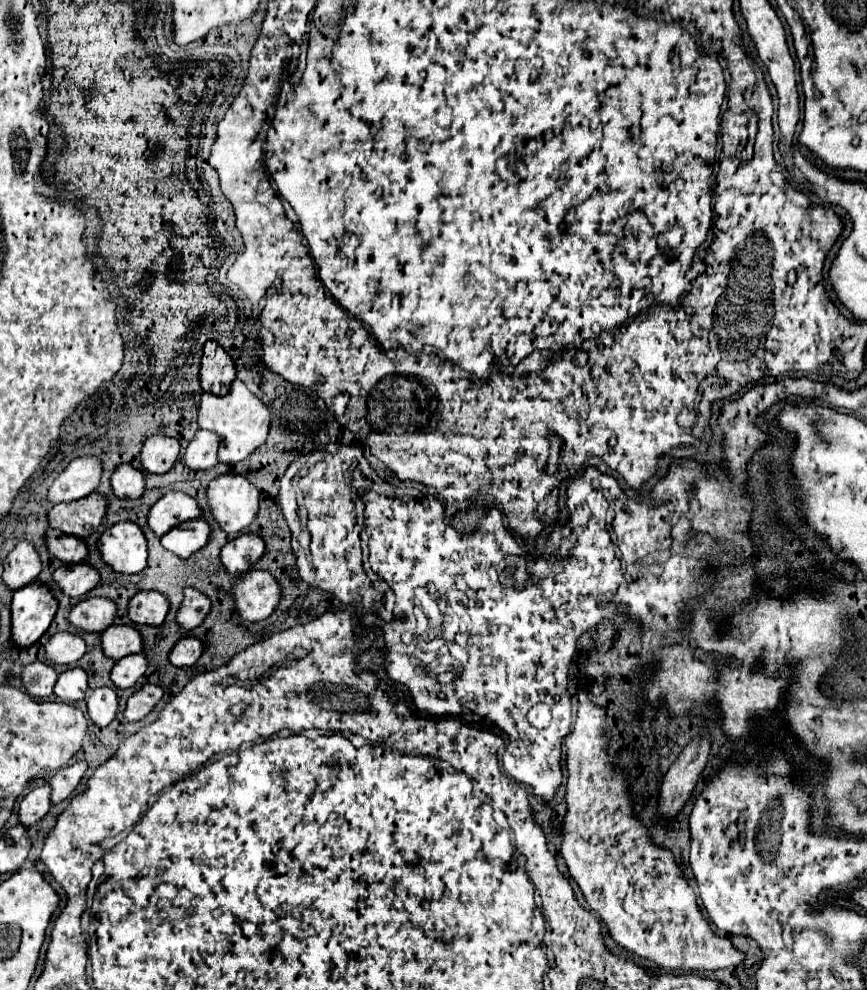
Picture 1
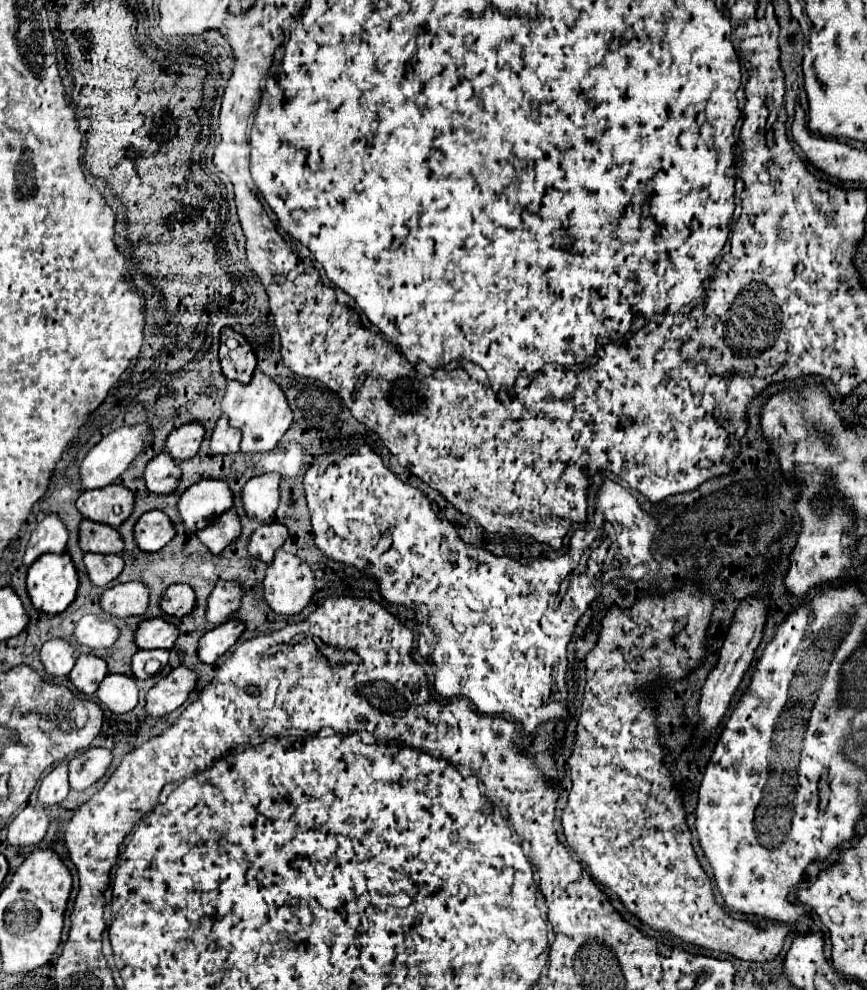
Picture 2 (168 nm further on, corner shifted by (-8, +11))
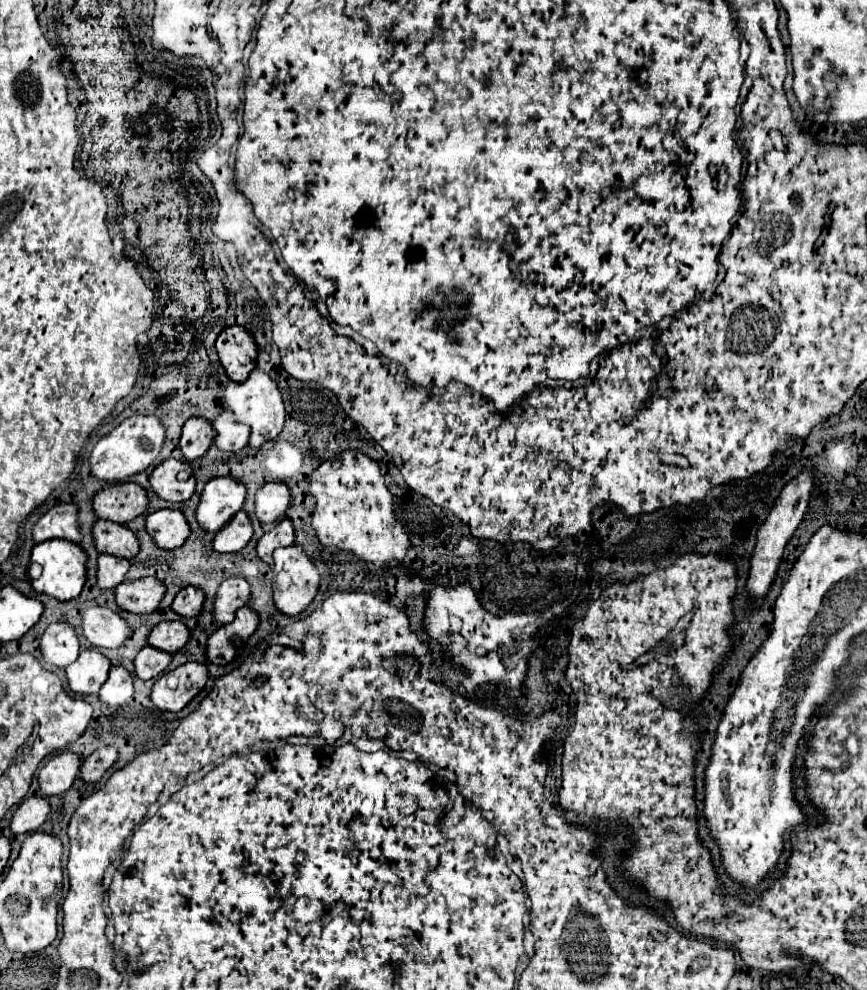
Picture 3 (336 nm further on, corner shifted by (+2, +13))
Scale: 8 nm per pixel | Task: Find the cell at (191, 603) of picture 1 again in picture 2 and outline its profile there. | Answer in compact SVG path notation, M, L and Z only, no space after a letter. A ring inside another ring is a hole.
M219 580L209 598L207 598L207 610L205 610L205 618L213 624L223 624L237 608L239 608L239 600L241 600L243 592L235 582L225 582Z

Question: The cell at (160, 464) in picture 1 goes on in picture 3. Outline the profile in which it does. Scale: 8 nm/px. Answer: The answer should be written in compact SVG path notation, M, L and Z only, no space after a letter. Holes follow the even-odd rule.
M191 418L183 426L179 448L181 448L181 452L183 452L183 456L187 460L197 460L209 450L209 446L213 444L215 436L217 436L217 430L213 428L213 424L209 420Z

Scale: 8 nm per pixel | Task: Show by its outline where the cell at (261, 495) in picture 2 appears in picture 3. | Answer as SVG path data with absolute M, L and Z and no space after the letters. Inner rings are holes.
M271 482L265 484L255 498L255 512L257 518L265 524L277 522L289 508L291 498L289 498L289 488L283 482Z

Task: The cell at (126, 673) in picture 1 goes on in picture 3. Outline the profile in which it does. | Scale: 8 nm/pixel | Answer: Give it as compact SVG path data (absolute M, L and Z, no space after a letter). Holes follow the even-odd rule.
M145 646L145 648L141 648L141 652L139 652L137 658L135 658L135 674L137 674L141 680L157 678L159 674L165 672L165 668L169 666L171 658L173 658L173 656L171 656L169 652L157 650L157 648L153 648L153 646Z

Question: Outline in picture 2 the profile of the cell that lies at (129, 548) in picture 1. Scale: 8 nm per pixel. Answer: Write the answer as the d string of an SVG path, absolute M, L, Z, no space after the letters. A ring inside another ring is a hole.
M151 510L137 520L133 526L133 536L141 552L157 552L175 536L175 528L163 512Z

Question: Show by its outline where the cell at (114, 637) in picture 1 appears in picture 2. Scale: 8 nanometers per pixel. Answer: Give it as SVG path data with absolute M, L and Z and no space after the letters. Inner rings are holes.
M163 618L143 620L141 624L137 624L133 640L141 650L151 650L151 648L169 650L175 644L175 626Z

